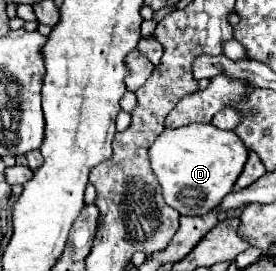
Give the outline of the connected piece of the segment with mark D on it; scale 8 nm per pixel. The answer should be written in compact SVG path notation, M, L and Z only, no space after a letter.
M193 123L179 129L165 129L155 143L149 147L149 163L153 169L153 175L157 177L163 199L167 205L171 205L179 215L205 215L217 209L227 193L231 193L237 177L243 171L243 165L247 161L247 149L245 145L235 137L233 131L223 131L213 125L205 123Z

